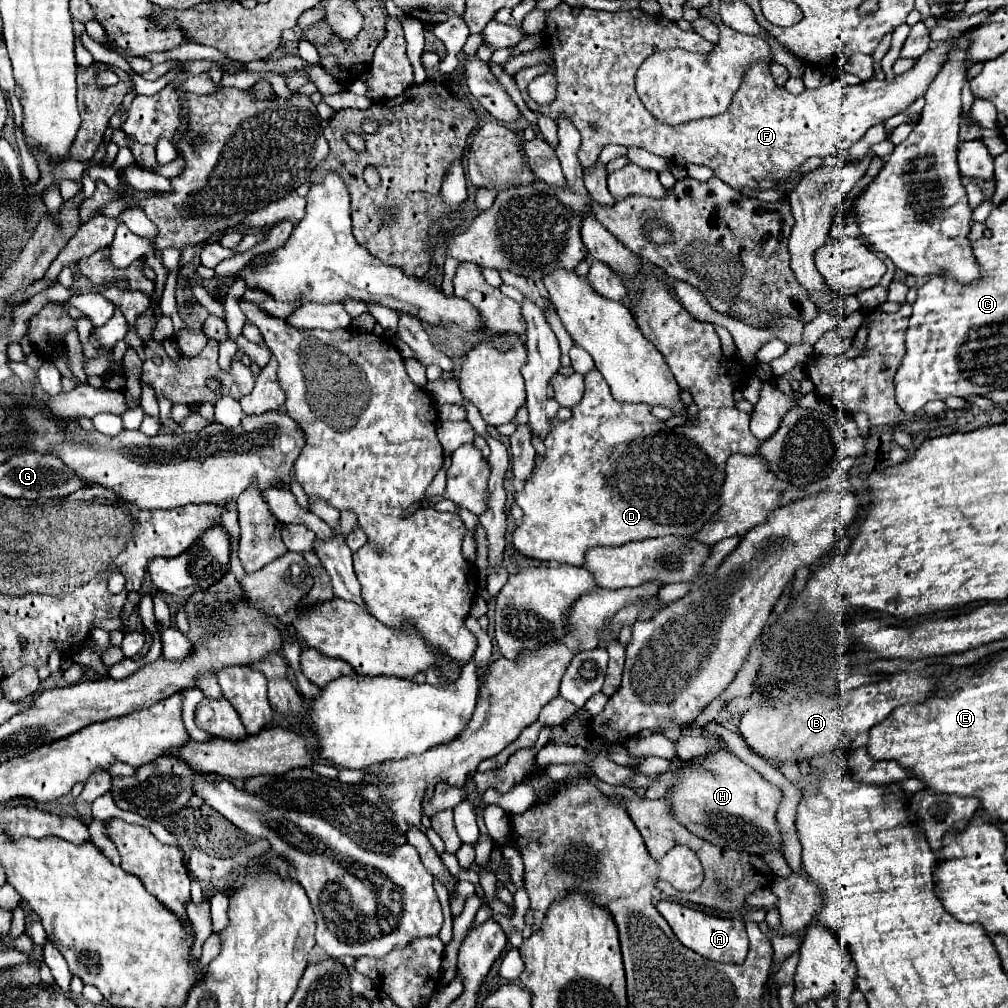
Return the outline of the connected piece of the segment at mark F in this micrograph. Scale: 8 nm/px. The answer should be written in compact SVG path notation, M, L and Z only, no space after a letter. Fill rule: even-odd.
M564 2L558 4L554 10L546 12L546 28L542 32L542 38L544 38L544 44L550 44L552 60L556 66L556 80L558 80L556 100L548 106L540 106L528 96L528 90L526 90L526 86L534 80L534 76L540 76L550 70L548 64L544 64L544 62L530 66L530 68L522 68L520 72L516 72L514 80L516 80L526 104L532 112L546 114L554 122L558 122L558 116L566 116L566 118L570 118L570 122L574 122L574 126L578 128L578 132L582 136L582 144L578 148L578 160L584 168L596 164L600 150L606 144L622 144L626 148L638 146L638 148L648 150L650 154L664 156L664 158L668 158L668 162L672 162L676 166L686 166L686 164L708 166L718 178L722 178L722 182L730 184L736 190L740 190L740 188L758 190L760 180L774 178L774 180L782 182L778 186L782 192L790 192L794 188L794 184L798 184L800 176L792 178L792 172L796 172L804 160L808 160L812 156L824 158L824 156L840 154L840 152L848 150L854 142L858 142L866 134L866 130L870 126L874 126L878 122L886 122L886 118L904 112L912 102L922 98L924 90L928 90L928 82L932 82L932 78L936 78L936 74L940 74L940 62L944 62L944 50L948 50L948 46L952 46L952 40L938 44L934 50L928 50L926 54L922 54L908 72L896 76L890 82L888 80L882 80L882 82L868 80L858 86L842 86L842 80L834 78L830 82L824 82L820 88L804 90L798 96L794 96L794 94L786 92L786 88L778 86L774 82L774 78L770 76L768 66L754 64L752 68L748 68L748 74L744 76L744 84L740 86L738 94L734 96L730 110L726 110L720 116L706 118L706 120L684 122L682 126L668 126L668 124L656 120L654 114L648 112L644 108L642 100L638 98L636 88L634 88L636 70L648 56L652 56L654 52L662 52L662 50L686 48L686 50L700 52L700 54L710 52L712 44L708 40L704 40L702 36L698 36L692 30L678 28L676 22L664 18L662 14L656 14L656 16L646 14L640 8L616 10L616 12L580 8L578 14L574 14L572 6L568 6ZM592 122L596 124L596 130L590 128Z

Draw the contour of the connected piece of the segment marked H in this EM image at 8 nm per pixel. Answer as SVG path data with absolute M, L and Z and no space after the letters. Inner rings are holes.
M728 750L706 752L692 760L670 760L670 770L658 774L646 788L646 798L660 800L668 796L674 818L698 838L720 848L762 854L770 846L780 848L780 830L776 810L782 802L782 790L764 780L754 768L746 766Z

